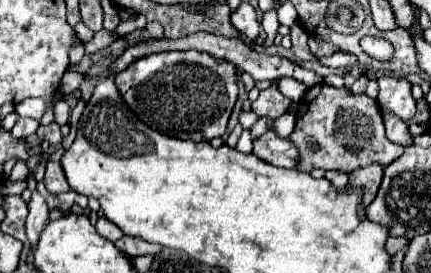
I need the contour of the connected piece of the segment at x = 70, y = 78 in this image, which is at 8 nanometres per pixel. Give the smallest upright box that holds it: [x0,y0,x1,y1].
[60,70,84,95]

